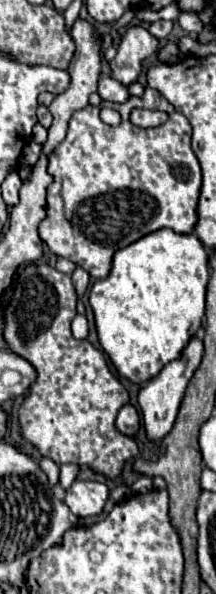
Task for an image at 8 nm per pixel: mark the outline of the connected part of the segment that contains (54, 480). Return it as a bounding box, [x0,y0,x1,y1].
[40,458,60,486]

